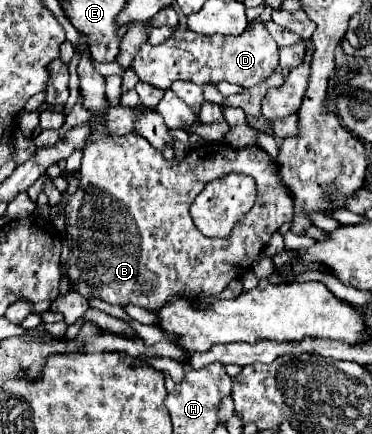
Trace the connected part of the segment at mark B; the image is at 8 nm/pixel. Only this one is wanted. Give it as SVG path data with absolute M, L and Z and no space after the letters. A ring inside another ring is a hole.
M79 34L77 72L79 72L83 106L93 116L91 138L83 148L79 188L71 196L69 204L65 206L67 240L71 248L71 254L67 258L67 268L69 268L71 284L75 286L75 292L79 292L85 298L101 298L109 304L119 304L119 306L135 304L151 312L159 312L167 304L167 300L171 302L183 294L187 296L221 294L229 286L229 282L239 276L241 266L245 272L255 264L255 260L261 256L261 250L271 240L271 236L281 228L281 224L291 222L293 198L285 188L283 178L279 178L277 162L271 160L271 156L259 146L247 146L237 150L227 144L199 146L199 150L191 150L183 162L177 162L177 160L165 160L163 152L153 148L137 132L131 132L125 136L107 134L107 124L103 120L109 108L109 100L105 94L105 78L95 72L87 42L89 38L85 34ZM232 172L247 174L255 180L257 187L255 206L243 218L245 222L237 224L237 230L231 234L231 238L225 238L225 240L207 238L193 224L189 208L207 182Z

